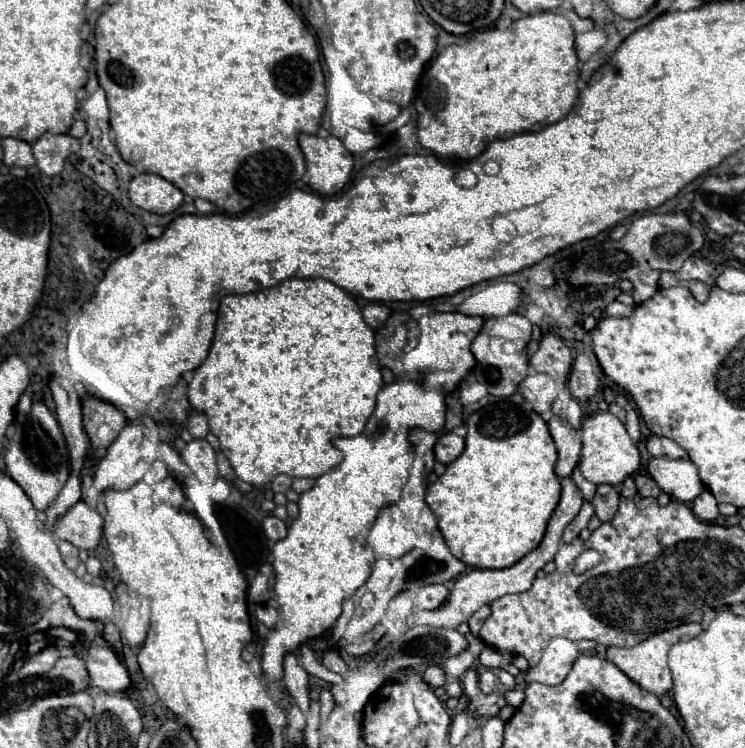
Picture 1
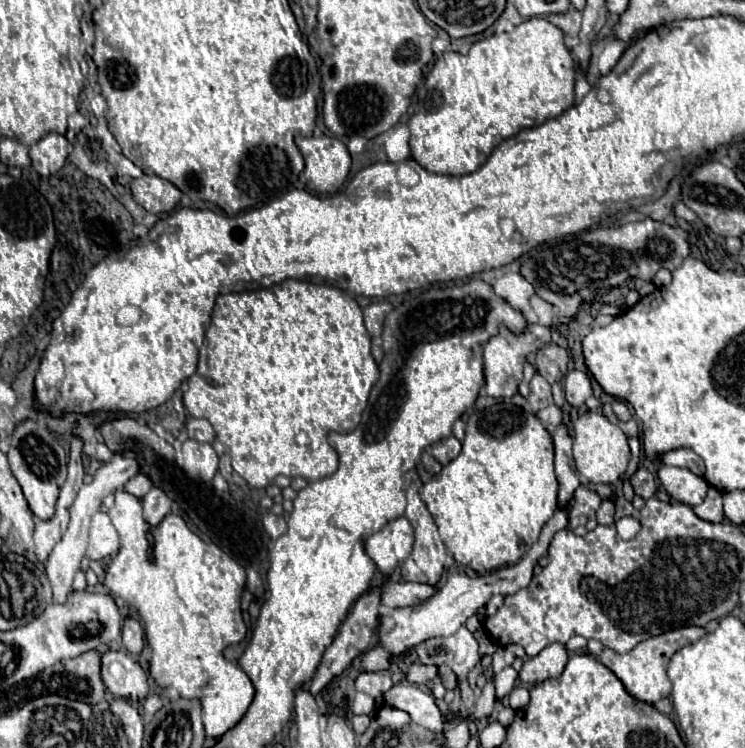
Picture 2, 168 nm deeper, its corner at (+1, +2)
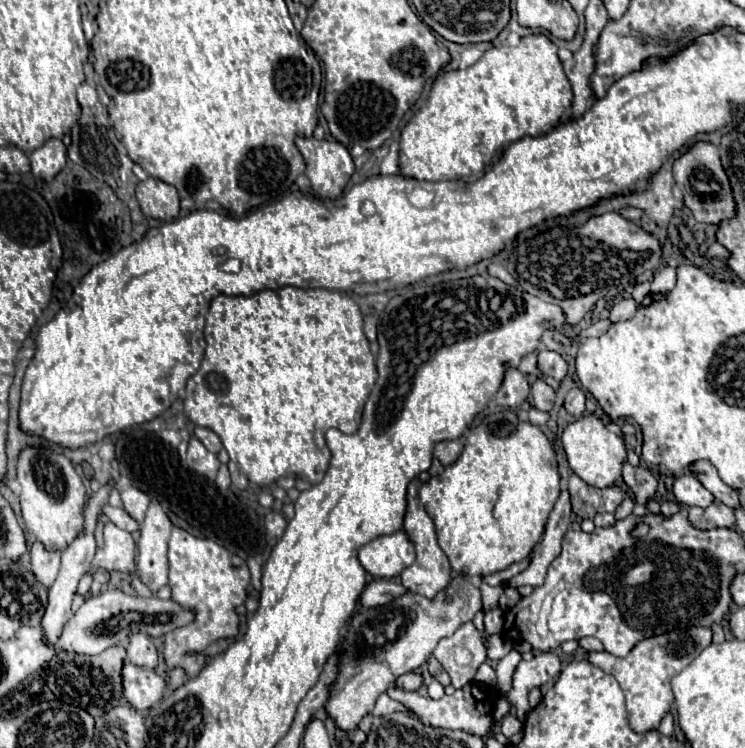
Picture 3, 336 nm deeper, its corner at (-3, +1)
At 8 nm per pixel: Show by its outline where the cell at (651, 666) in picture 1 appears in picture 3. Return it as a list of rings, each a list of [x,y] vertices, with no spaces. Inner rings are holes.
[[[690,628],[684,634],[662,634],[646,638],[640,644],[636,644],[626,658],[616,658],[608,652],[592,652],[588,660],[618,680],[626,696],[628,720],[632,730],[648,732],[652,728],[658,728],[662,716],[670,710],[674,702],[670,678],[684,666],[688,666],[710,642],[712,642],[710,628]]]

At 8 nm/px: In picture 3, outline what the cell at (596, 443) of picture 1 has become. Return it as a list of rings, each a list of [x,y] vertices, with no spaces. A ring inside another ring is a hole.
[[[586,414],[580,420],[568,424],[562,434],[562,444],[568,456],[568,464],[586,484],[596,488],[608,488],[622,478],[622,464],[626,462],[626,448],[618,434],[610,432],[604,422],[594,416]]]

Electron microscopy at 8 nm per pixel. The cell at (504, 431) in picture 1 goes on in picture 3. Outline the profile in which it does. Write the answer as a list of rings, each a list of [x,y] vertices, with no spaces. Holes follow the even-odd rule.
[[[510,410],[496,412],[470,430],[462,456],[454,464],[450,464],[438,478],[422,484],[418,492],[420,500],[434,520],[438,544],[456,572],[464,576],[492,574],[524,560],[534,550],[560,494],[560,474],[554,456],[550,440],[536,424],[522,422]]]

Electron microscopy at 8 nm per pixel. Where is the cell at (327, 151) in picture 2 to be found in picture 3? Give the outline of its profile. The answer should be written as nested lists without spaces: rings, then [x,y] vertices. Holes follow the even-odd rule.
[[[296,138],[296,146],[306,162],[306,176],[310,178],[312,190],[324,198],[340,198],[350,176],[354,174],[354,160],[350,152],[336,140]]]

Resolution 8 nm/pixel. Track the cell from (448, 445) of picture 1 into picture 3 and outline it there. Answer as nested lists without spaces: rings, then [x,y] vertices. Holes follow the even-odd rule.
[[[446,440],[438,442],[434,448],[434,456],[442,462],[442,466],[450,466],[462,452],[462,442],[460,440]]]

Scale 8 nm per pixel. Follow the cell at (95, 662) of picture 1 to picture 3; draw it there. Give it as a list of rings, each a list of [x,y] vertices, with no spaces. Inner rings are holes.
[[[124,660],[122,666],[122,686],[124,698],[136,710],[148,710],[154,706],[166,692],[166,682],[150,668],[140,668],[130,660]]]

